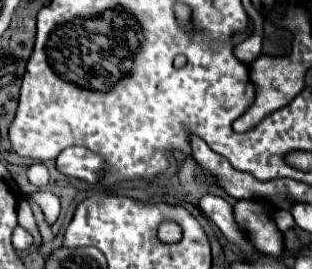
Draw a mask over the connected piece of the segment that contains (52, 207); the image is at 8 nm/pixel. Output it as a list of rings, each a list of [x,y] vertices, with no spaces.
[[[36,193],[36,195],[32,195],[32,199],[40,205],[40,209],[44,211],[46,221],[52,225],[58,219],[58,213],[60,213],[56,195],[52,195],[52,193]]]

